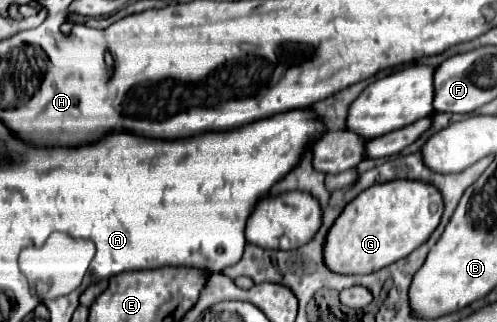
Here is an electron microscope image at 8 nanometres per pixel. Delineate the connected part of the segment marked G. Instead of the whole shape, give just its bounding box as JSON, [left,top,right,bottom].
[325,179,443,273]

